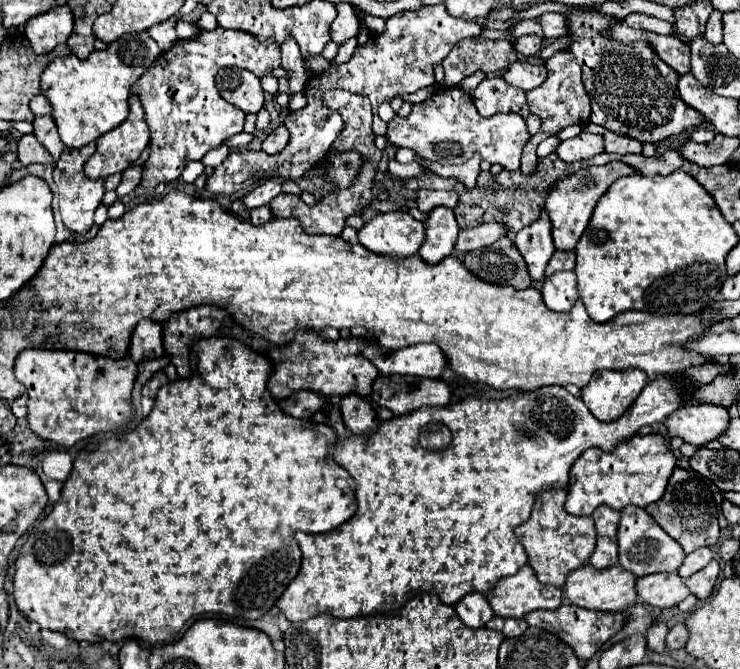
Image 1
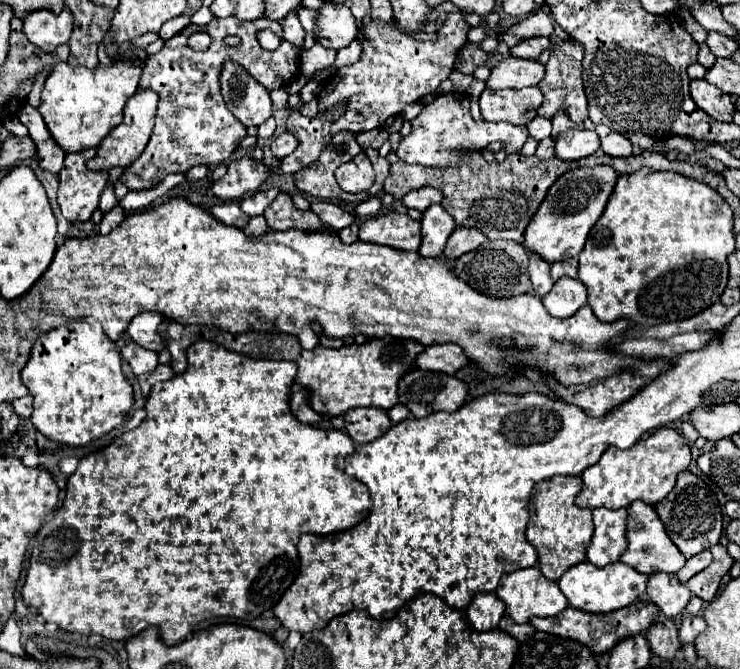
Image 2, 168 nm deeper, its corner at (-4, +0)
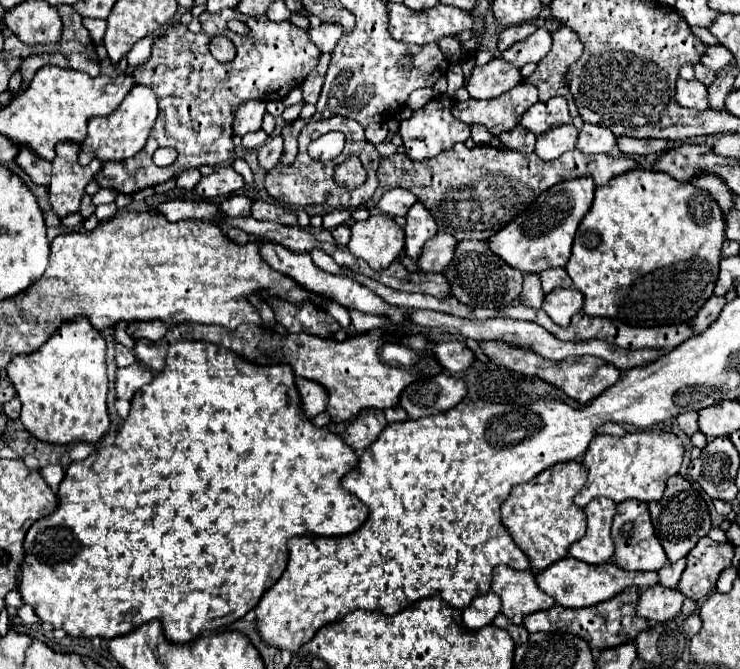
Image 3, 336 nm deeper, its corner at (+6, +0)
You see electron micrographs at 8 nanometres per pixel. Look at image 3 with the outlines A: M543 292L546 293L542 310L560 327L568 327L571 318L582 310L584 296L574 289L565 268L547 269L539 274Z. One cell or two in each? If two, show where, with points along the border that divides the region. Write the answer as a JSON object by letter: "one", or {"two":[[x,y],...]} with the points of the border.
{"A":{"two":[[573,288],[560,287],[546,294]]}}

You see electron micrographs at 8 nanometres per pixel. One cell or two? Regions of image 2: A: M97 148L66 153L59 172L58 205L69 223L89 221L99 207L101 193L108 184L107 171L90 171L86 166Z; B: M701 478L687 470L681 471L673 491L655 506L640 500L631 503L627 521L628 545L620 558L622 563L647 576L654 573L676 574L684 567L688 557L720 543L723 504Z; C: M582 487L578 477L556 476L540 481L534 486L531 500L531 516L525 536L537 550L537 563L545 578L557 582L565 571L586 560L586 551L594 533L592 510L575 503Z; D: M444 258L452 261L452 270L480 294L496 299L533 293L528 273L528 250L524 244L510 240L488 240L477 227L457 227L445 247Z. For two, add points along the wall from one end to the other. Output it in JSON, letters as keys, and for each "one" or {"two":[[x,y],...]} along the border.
{"A":"one","B":{"two":[[654,506],[655,514],[662,523],[666,534],[686,558]]},"C":"one","D":{"two":[[488,240],[485,240],[477,247],[461,254],[452,261]]}}

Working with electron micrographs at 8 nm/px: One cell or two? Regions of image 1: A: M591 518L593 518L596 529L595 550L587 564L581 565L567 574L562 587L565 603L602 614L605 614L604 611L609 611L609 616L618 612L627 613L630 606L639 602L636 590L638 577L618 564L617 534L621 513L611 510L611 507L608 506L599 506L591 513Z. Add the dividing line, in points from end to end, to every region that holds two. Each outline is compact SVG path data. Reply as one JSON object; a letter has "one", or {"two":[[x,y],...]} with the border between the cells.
{"A":{"two":[[589,561],[596,568],[605,568],[617,564]]}}

